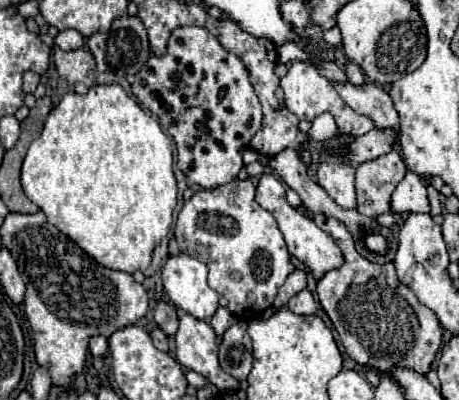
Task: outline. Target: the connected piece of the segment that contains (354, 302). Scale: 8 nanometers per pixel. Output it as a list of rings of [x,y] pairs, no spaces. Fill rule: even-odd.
[[[315,214],[313,222],[335,240],[345,258],[343,266],[329,270],[317,280],[319,302],[333,322],[345,352],[355,362],[383,372],[389,372],[395,364],[411,366],[421,374],[429,372],[443,336],[437,316],[425,304],[419,304],[411,288],[395,278],[395,266],[379,266],[365,260],[355,250],[353,236],[343,222],[325,214]]]

